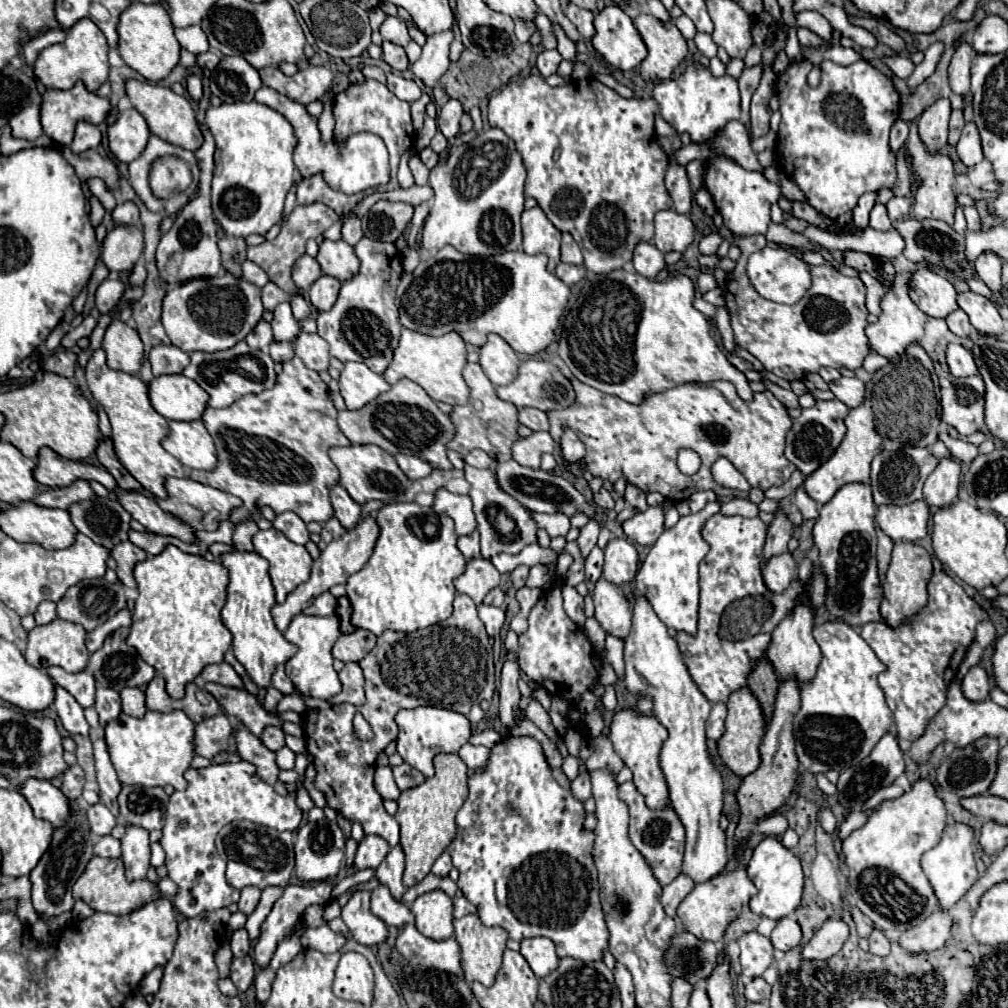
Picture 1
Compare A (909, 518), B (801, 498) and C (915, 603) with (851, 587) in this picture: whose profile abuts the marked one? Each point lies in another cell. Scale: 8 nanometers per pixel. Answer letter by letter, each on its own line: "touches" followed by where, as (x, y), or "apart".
A: touches (875, 515)
B: touches (818, 512)
C: touches (879, 604)

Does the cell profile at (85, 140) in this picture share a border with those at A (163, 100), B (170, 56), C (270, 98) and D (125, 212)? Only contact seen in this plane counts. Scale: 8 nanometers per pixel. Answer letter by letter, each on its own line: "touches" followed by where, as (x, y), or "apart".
A: apart
B: apart
C: apart
D: apart

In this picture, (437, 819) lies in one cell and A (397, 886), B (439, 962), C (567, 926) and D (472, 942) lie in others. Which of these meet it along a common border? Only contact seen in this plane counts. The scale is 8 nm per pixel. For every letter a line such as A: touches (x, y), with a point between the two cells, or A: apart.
A: touches (403, 865)
B: apart
C: touches (458, 811)
D: apart

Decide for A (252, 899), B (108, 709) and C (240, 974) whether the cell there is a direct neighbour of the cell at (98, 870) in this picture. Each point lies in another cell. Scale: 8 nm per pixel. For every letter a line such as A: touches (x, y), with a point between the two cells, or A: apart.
A: apart
B: apart
C: apart

